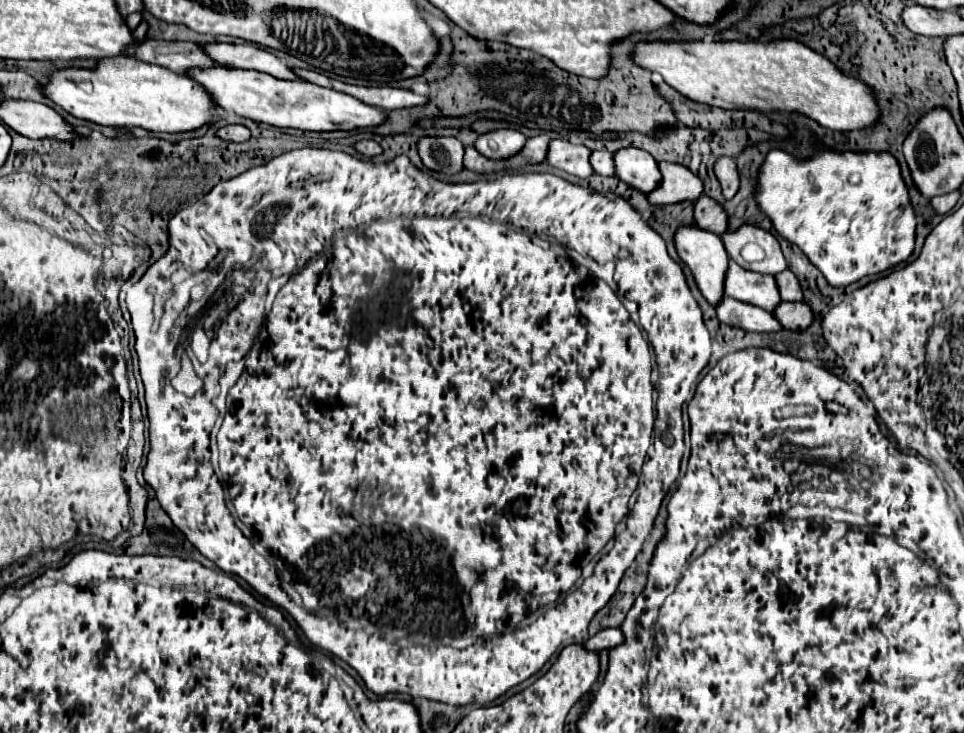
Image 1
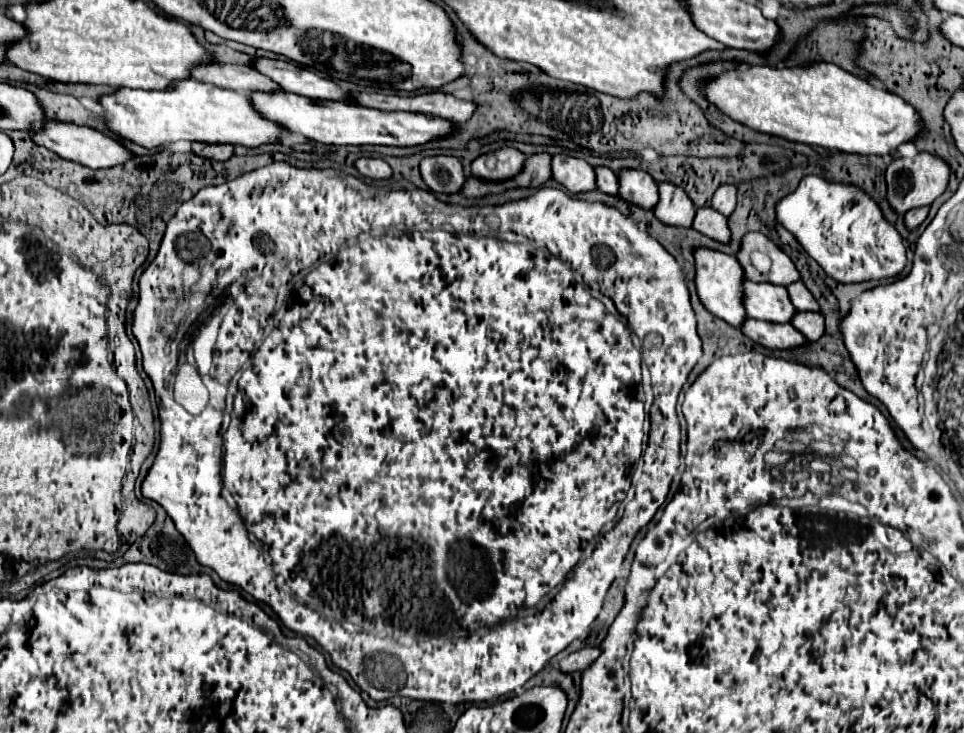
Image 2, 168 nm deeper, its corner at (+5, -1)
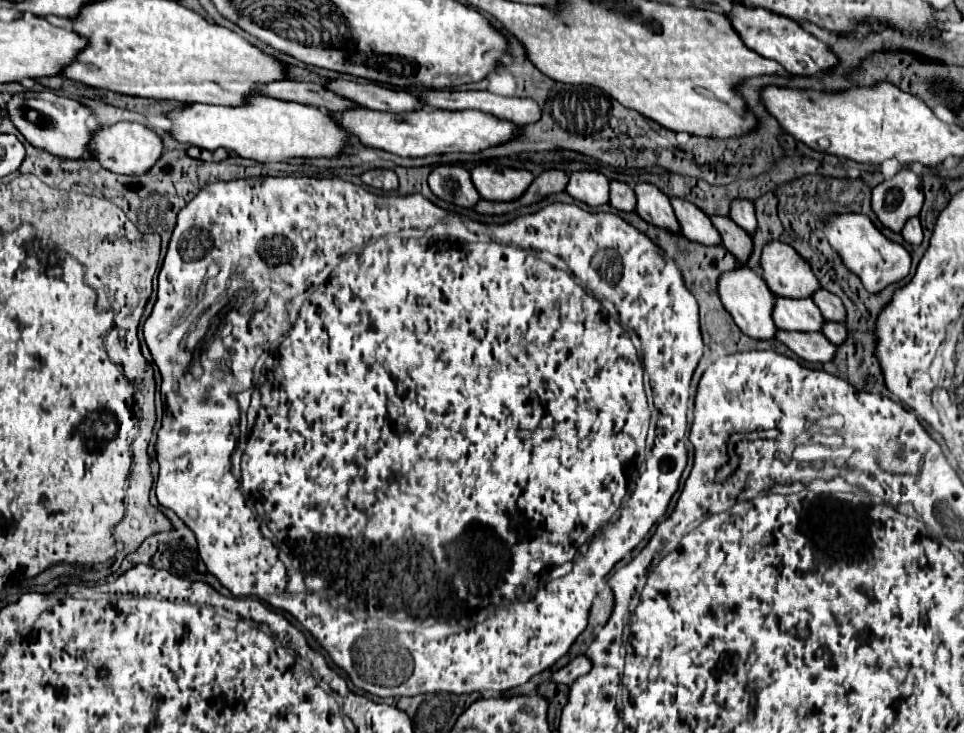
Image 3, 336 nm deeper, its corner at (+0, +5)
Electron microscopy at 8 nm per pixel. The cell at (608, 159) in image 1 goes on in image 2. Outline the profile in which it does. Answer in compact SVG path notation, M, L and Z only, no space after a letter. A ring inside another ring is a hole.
M595 166L595 178L597 178L597 188L607 192L607 194L617 194L617 188L619 188L619 182L617 182L617 176L611 168L607 166Z

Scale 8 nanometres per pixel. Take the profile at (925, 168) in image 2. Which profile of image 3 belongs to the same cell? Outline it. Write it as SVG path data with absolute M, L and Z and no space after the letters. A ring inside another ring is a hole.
M902 168L894 178L884 180L872 190L872 210L882 226L892 232L902 232L904 224L920 214L922 204L920 178L910 168Z

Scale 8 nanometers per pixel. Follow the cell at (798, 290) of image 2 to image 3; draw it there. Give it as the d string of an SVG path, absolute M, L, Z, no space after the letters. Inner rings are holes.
M820 288L818 294L814 294L812 300L818 304L818 308L822 310L822 314L824 314L826 320L846 322L846 308L844 308L844 304L842 304L842 300L838 296L834 296L828 290Z

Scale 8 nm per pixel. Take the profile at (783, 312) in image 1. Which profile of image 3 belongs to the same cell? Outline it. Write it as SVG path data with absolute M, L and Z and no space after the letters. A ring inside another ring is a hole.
M826 322L824 336L826 336L832 344L840 346L840 344L846 342L846 338L848 338L848 330L846 330L844 324L838 324L838 322Z

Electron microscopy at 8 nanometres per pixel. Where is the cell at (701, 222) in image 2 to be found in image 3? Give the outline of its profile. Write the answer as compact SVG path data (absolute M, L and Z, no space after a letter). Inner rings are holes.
M710 218L710 220L714 220L714 226L718 228L718 232L722 236L724 248L738 260L740 266L746 266L746 262L754 250L752 238L740 226L734 226L734 222L730 218Z

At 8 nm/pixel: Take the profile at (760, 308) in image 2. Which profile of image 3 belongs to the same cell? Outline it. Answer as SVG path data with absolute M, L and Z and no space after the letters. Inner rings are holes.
M776 298L772 318L776 326L786 332L822 332L826 322L812 298Z

